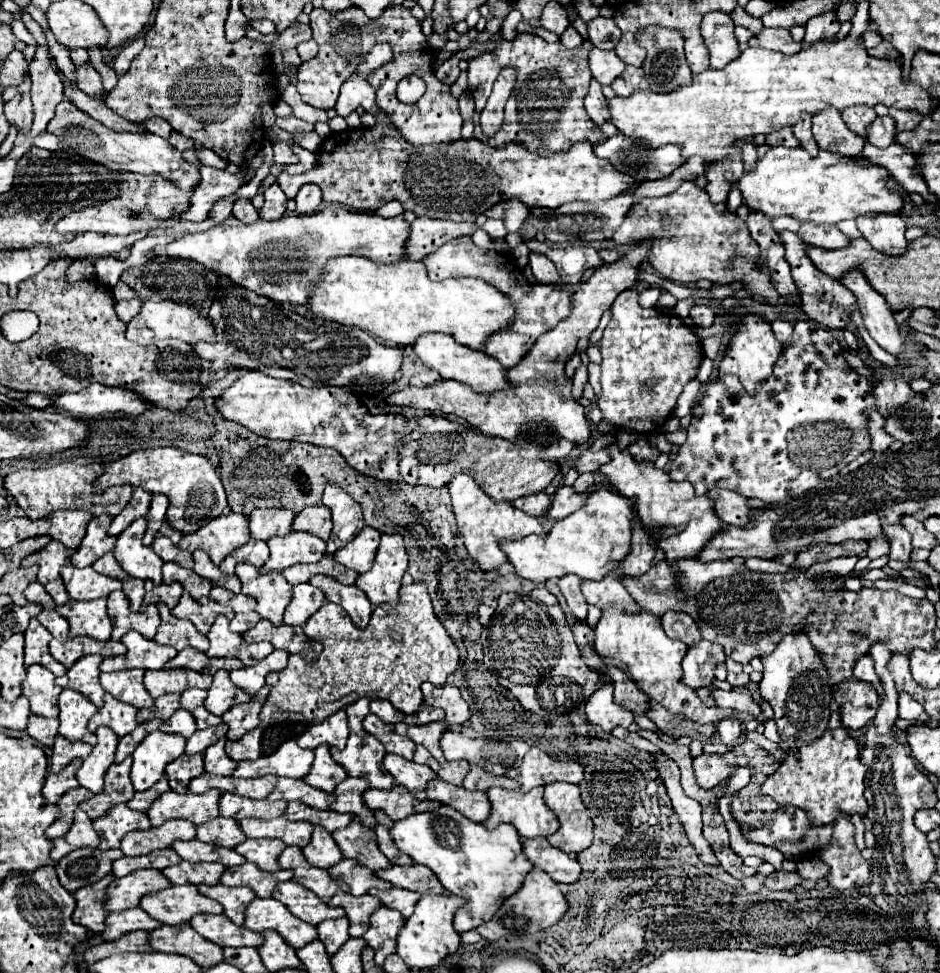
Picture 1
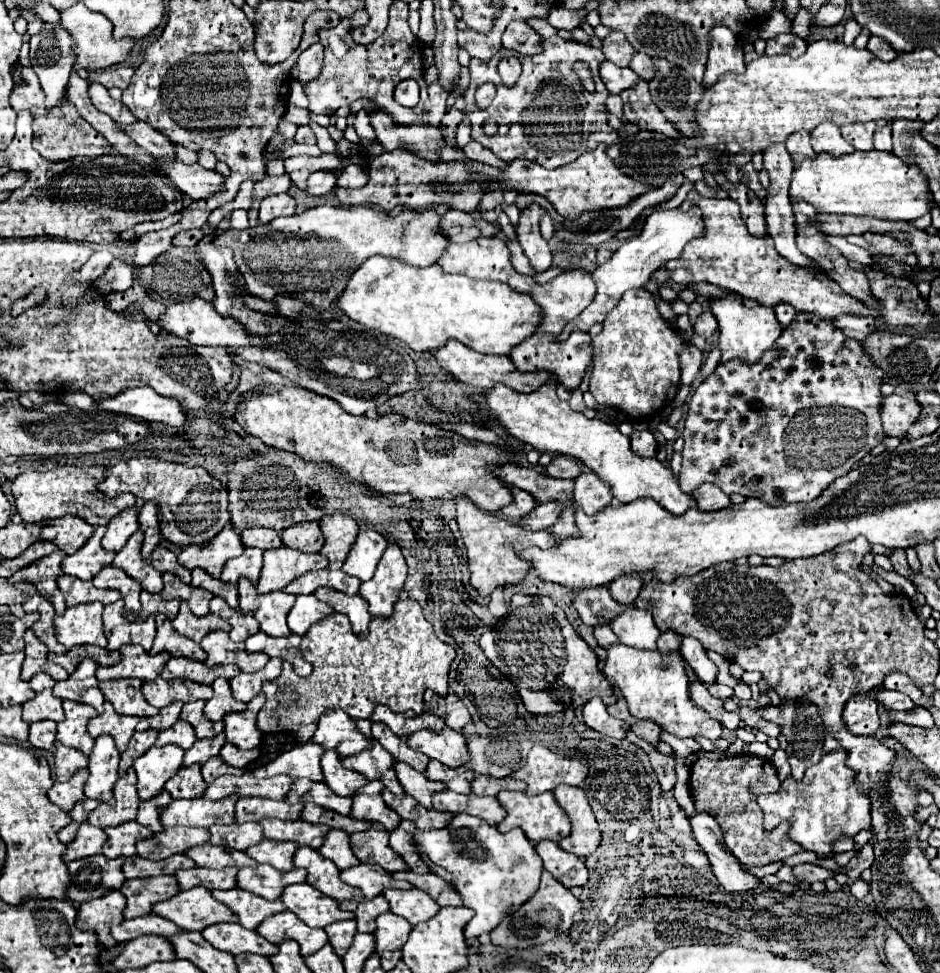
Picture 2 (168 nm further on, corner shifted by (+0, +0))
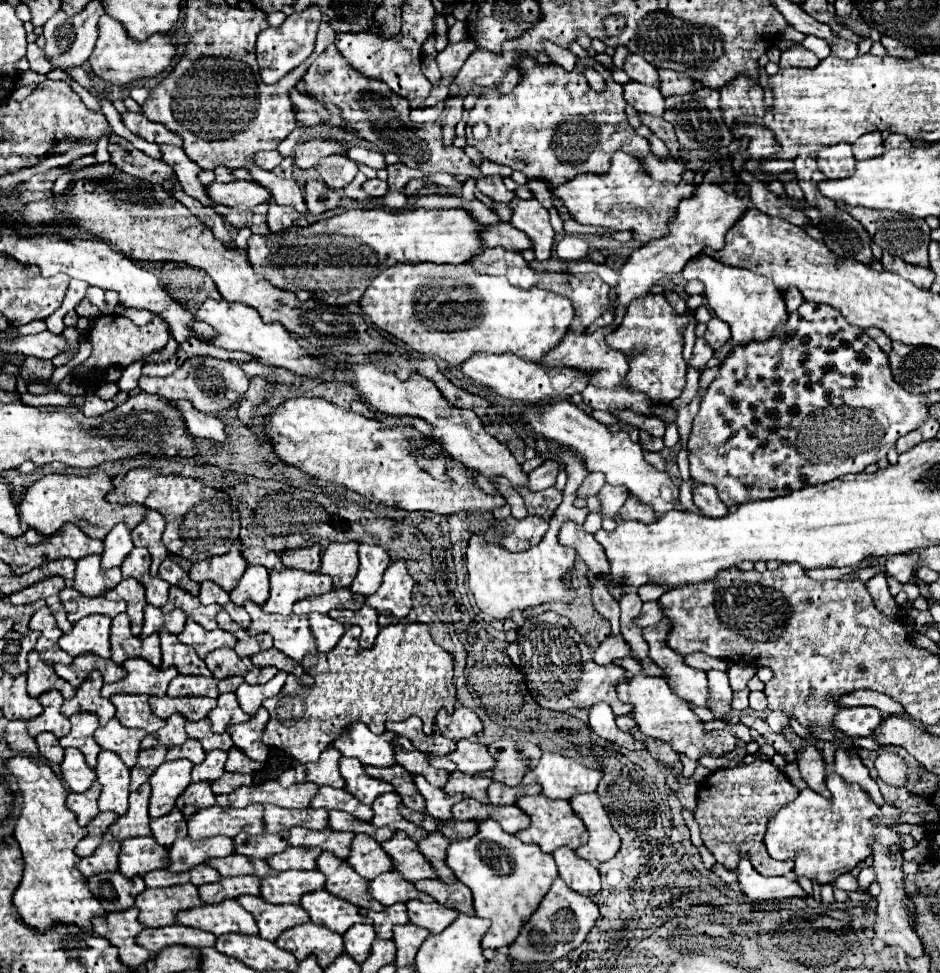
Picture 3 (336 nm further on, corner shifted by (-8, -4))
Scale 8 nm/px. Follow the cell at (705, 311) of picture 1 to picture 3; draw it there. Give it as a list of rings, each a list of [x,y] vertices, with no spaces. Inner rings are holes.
[[[711,318],[707,322],[707,332],[705,332],[703,338],[711,344],[713,350],[719,350],[729,340],[729,326],[723,320],[719,320],[719,318]]]

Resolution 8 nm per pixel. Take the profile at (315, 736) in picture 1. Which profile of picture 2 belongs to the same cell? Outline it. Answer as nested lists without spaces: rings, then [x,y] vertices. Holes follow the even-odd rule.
[[[343,710],[325,712],[319,718],[313,742],[321,744],[325,750],[337,750],[341,756],[355,756],[371,748],[371,738],[361,734],[355,728],[355,720]]]

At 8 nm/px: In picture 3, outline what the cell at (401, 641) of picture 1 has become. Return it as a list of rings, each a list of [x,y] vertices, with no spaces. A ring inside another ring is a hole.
[[[397,622],[383,626],[379,630],[379,636],[373,644],[373,648],[365,650],[359,646],[361,630],[357,626],[347,628],[345,634],[339,638],[337,646],[329,652],[319,654],[307,654],[301,662],[301,666],[315,678],[313,686],[301,686],[295,676],[289,674],[283,690],[267,698],[263,706],[269,712],[269,722],[263,732],[263,744],[275,746],[295,760],[307,764],[319,760],[319,754],[339,736],[339,730],[343,730],[351,722],[363,722],[371,728],[371,732],[379,734],[385,732],[385,722],[393,720],[405,720],[409,716],[419,716],[423,720],[423,732],[433,732],[435,714],[439,708],[445,708],[447,712],[453,712],[457,702],[457,690],[453,684],[453,656],[445,652],[439,644],[433,642],[429,626],[421,622]]]

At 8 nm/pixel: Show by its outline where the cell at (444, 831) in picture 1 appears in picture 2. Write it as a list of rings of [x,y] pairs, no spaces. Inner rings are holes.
[[[457,814],[447,828],[417,832],[415,844],[429,866],[439,866],[431,868],[431,872],[445,878],[461,894],[463,904],[475,910],[473,920],[465,926],[465,938],[495,930],[503,916],[525,904],[539,888],[543,862],[539,860],[535,846],[531,846],[519,828],[501,834],[495,826],[489,826],[471,814]]]

